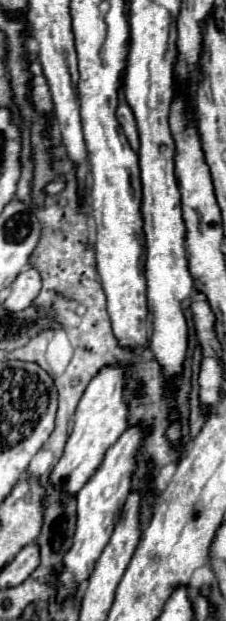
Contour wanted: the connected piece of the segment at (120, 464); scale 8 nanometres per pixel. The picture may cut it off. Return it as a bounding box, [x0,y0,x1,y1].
[54,426,144,602]

